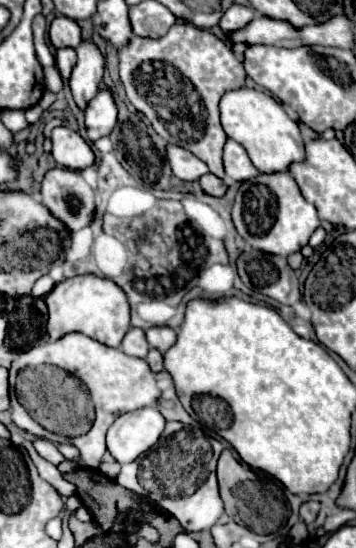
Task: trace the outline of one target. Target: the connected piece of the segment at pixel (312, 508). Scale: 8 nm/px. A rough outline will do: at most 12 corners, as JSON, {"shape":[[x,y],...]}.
{"shape":[[306,501],[300,507],[300,519],[312,525],[320,503]]}

